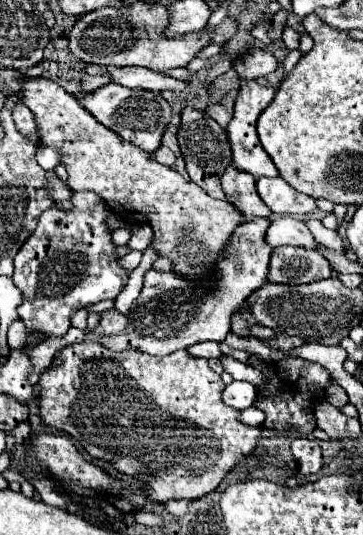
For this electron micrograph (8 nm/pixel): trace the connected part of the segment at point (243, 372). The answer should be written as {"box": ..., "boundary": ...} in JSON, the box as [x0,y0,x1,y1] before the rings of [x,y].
{"box":[220,355,268,387],"boundary":[[[222,355],[220,361],[224,365],[224,371],[230,373],[234,379],[242,379],[242,381],[254,383],[254,387],[264,387],[268,383],[266,375],[260,369],[256,369],[256,367],[252,367],[248,363],[240,363],[240,361],[236,361],[232,357],[226,357],[226,355]]]}

